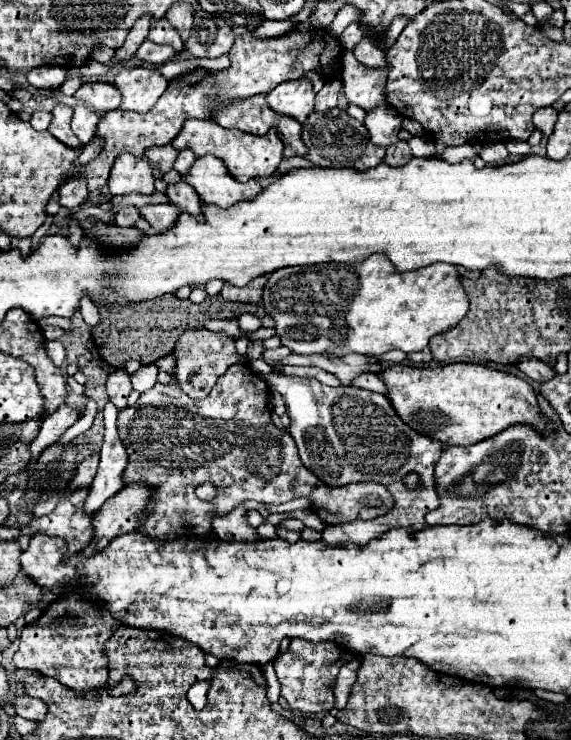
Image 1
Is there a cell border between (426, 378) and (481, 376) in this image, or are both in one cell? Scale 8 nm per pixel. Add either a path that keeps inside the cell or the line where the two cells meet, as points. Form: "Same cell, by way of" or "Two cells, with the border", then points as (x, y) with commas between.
Same cell, by way of (452, 380)

